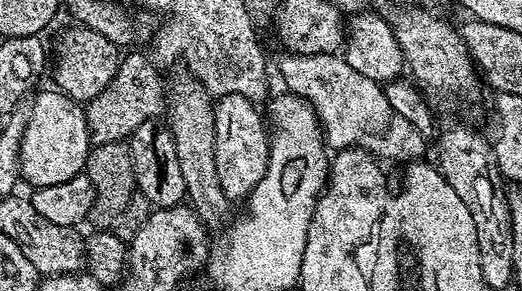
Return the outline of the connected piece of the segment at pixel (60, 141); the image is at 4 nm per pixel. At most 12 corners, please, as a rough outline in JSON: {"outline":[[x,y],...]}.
{"outline":[[30,101],[19,170],[32,189],[80,175],[93,147],[84,105]]}

